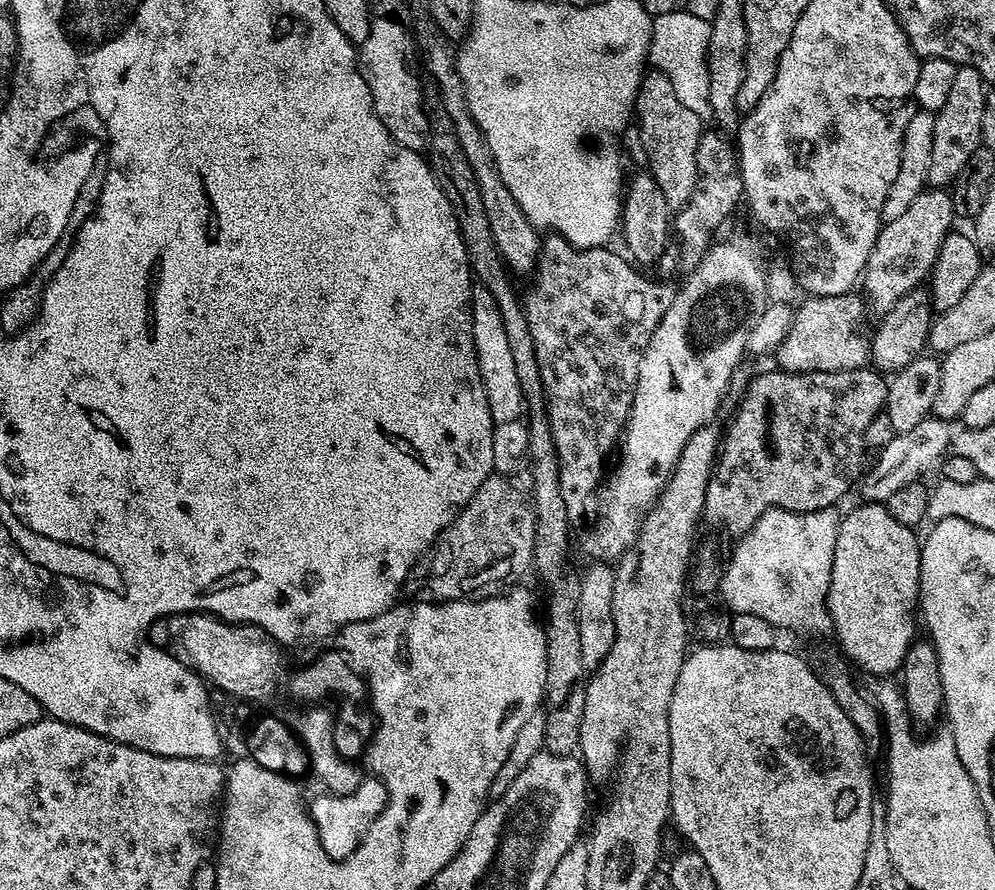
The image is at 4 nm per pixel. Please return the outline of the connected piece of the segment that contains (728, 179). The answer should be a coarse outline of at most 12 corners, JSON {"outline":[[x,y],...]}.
{"outline":[[701,131],[698,178],[674,216],[684,260],[707,254],[744,200],[734,144]]}

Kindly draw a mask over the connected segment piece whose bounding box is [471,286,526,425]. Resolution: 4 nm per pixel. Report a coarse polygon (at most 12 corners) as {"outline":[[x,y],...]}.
{"outline":[[473,287],[476,357],[493,425],[526,405],[502,314]]}

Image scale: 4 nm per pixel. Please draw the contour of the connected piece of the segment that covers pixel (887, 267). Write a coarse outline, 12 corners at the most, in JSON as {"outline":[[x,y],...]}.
{"outline":[[928,188],[880,229],[862,277],[881,316],[932,271],[956,215]]}

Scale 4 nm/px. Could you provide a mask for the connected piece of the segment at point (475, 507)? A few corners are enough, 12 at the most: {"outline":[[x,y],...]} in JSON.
{"outline":[[493,474],[408,573],[436,602],[534,564],[536,510]]}

